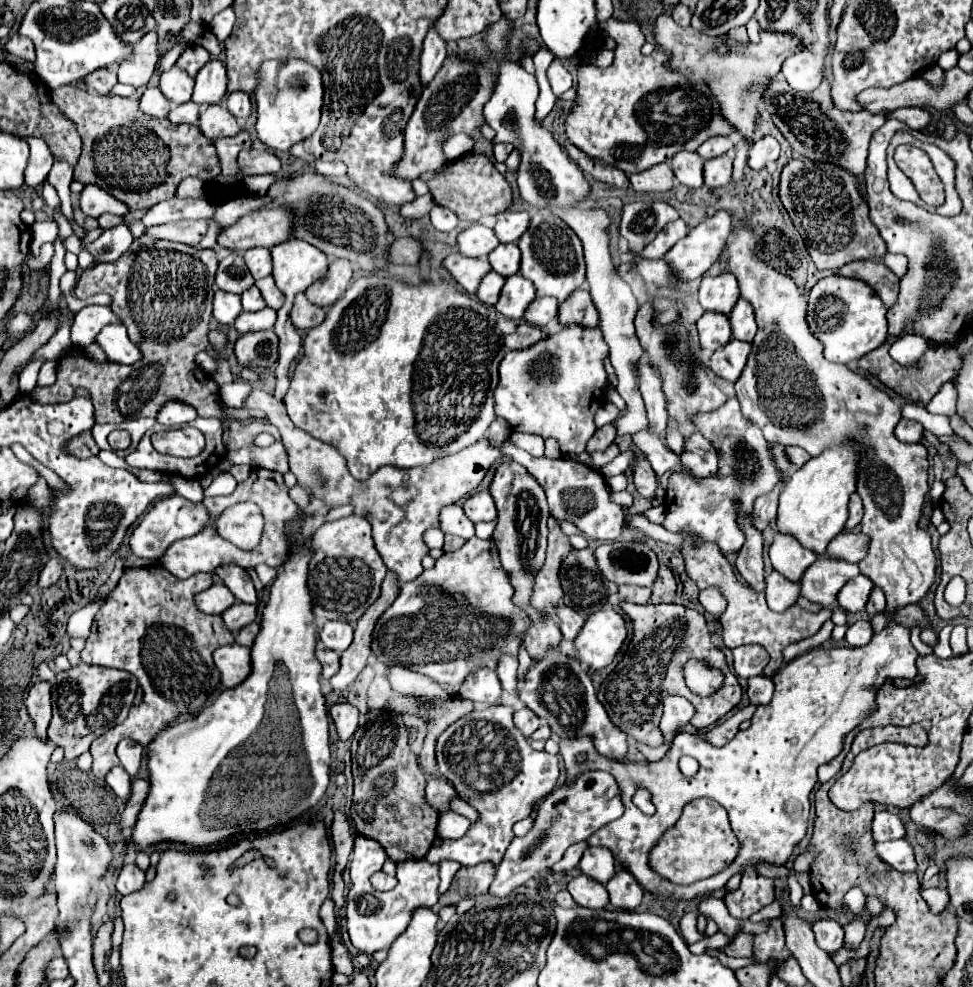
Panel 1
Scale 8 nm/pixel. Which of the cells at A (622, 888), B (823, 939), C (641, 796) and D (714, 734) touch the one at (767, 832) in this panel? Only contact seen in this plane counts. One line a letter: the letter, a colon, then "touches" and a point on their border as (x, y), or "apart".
A: touches (635, 878)
B: apart
C: touches (652, 800)
D: touches (722, 745)

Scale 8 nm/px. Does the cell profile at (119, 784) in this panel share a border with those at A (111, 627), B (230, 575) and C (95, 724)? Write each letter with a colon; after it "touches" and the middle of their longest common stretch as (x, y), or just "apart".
A: touches (110, 769)
B: apart
C: apart

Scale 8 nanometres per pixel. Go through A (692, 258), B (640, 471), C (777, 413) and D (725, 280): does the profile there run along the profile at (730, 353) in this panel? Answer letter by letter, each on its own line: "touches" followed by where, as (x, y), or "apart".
A: apart
B: apart
C: touches (745, 364)
D: apart

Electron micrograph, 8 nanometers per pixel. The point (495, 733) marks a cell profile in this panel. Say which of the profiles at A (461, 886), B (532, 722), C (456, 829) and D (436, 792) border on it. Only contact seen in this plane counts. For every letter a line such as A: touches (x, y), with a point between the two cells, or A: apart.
A: touches (480, 863)
B: touches (517, 727)
C: touches (458, 837)
D: touches (452, 784)

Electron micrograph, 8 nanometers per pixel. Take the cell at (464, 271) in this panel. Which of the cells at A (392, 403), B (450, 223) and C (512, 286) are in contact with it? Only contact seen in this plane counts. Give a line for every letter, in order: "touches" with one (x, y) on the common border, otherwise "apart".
A: touches (462, 289)
B: apart
C: apart

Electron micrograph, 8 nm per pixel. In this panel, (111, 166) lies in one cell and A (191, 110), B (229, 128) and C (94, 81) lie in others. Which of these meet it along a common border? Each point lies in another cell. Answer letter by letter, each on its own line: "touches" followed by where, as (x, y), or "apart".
A: touches (180, 123)
B: touches (204, 133)
C: touches (93, 92)

